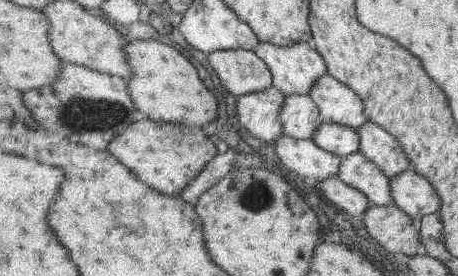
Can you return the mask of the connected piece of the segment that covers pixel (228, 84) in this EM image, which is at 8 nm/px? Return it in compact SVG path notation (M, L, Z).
M253 50L213 51L207 56L221 84L233 94L233 98L257 92L272 86L267 65Z

